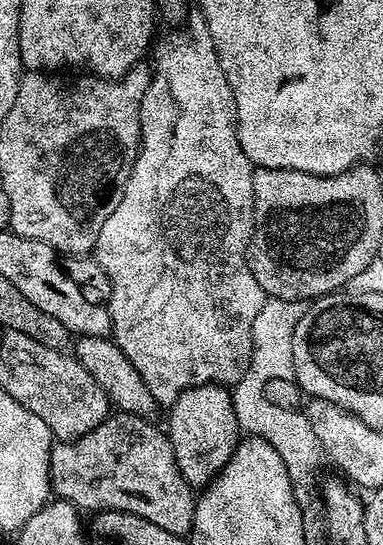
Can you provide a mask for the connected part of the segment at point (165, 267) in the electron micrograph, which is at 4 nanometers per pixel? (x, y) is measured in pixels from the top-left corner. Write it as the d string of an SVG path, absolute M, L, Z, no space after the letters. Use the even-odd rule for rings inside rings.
M169 28L165 35L158 37L151 46L151 77L149 87L141 101L141 149L133 165L131 176L123 188L123 200L119 200L119 208L107 216L103 228L99 228L97 242L92 253L111 280L111 296L108 300L109 315L113 321L111 337L117 347L135 364L135 370L151 388L151 396L155 396L158 407L168 408L185 390L193 386L202 386L208 382L232 388L241 381L247 372L249 361L253 355L253 325L255 316L259 316L259 308L263 308L266 295L259 288L259 280L249 267L249 237L253 234L253 171L255 169L249 157L243 152L237 135L237 109L235 96L231 92L231 84L227 84L227 76L217 59L208 33L192 34L189 30Z

